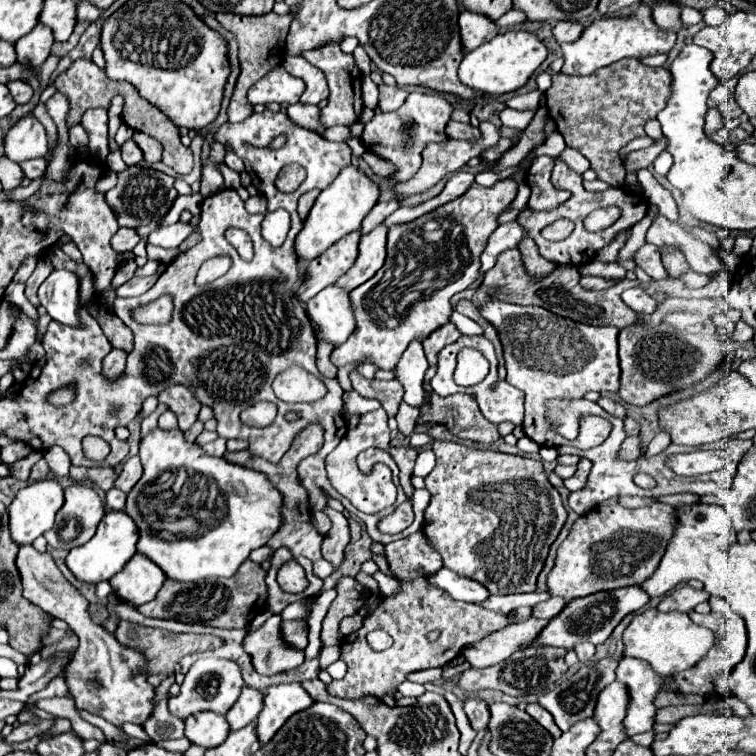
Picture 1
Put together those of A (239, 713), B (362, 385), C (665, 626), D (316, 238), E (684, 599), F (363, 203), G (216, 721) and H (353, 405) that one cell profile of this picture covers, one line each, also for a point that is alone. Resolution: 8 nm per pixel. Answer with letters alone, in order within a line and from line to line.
A
B
C
D F
E
G
H

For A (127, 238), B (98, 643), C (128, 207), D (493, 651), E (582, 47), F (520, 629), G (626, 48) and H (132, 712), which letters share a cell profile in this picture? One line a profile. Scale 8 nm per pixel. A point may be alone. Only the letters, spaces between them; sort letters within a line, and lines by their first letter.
A
B H
C
D F
E G

